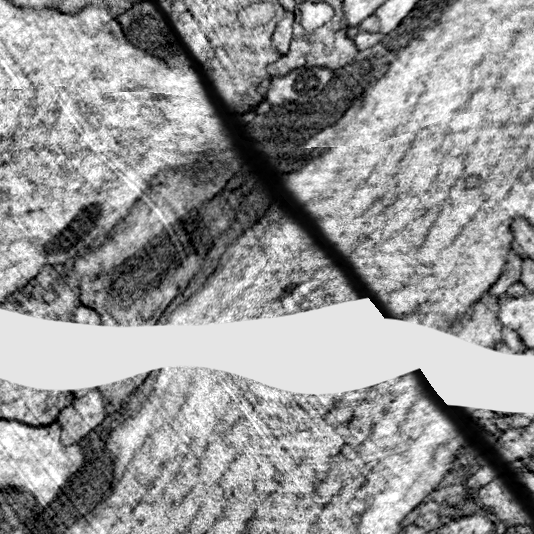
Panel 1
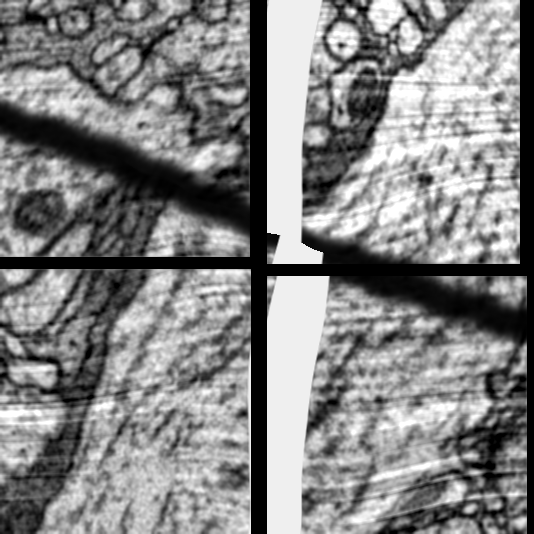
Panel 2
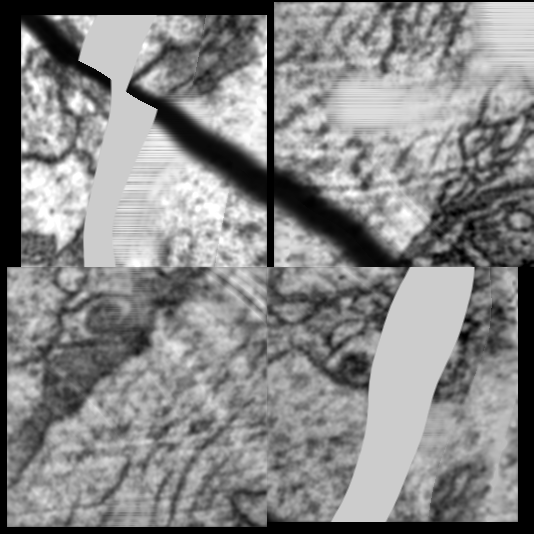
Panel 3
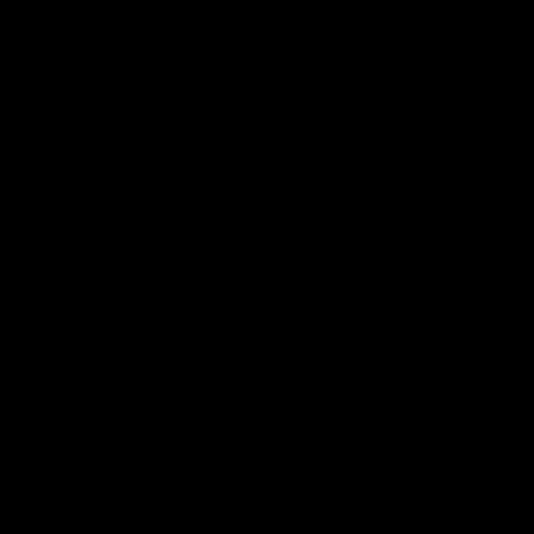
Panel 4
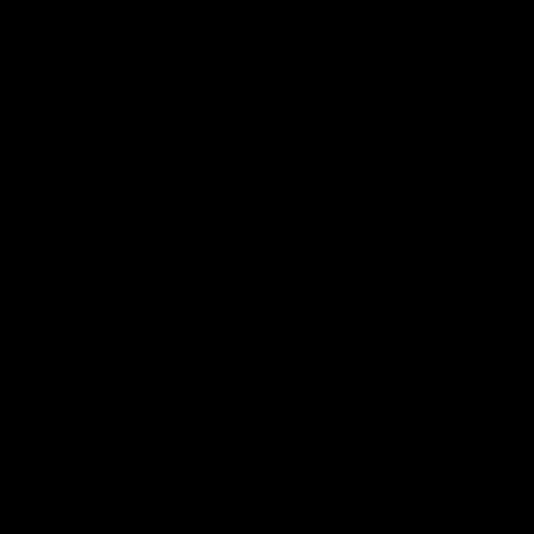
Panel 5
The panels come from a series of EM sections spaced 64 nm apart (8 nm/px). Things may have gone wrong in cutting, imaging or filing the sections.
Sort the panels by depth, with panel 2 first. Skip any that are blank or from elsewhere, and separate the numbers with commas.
2, 3, 1

